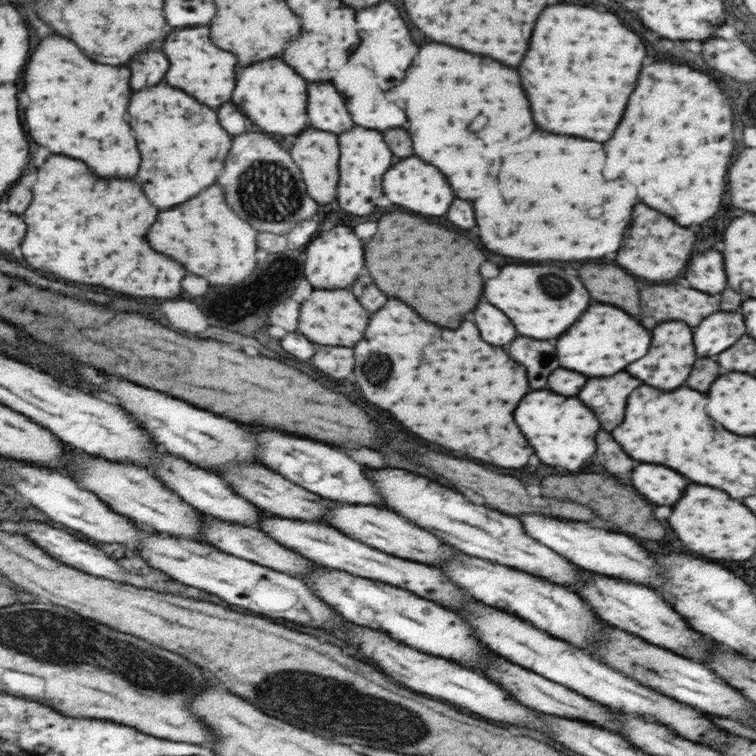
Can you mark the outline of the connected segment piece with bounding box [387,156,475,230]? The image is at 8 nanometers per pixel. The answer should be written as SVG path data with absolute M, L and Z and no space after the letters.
M415 156L399 160L399 164L395 164L395 168L391 168L391 172L387 172L387 200L389 202L393 202L393 204L397 204L397 206L401 206L405 210L423 214L423 216L443 216L447 212L447 220L453 222L455 226L465 228L465 230L473 228L475 218L473 218L471 204L465 202L465 200L457 200L457 198L453 200L453 198L455 196L453 196L451 188L447 186L443 174L437 168L429 166L429 164L423 164Z

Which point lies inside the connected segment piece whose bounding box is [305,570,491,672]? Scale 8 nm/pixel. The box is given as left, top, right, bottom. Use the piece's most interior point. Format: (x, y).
(418, 623)

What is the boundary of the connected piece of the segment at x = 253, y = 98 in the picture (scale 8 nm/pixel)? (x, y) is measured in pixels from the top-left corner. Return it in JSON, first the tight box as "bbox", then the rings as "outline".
{"bbox":[233,60,307,136],"outline":[[[265,60],[263,64],[253,64],[239,72],[239,88],[235,90],[233,100],[255,126],[263,132],[295,136],[307,126],[307,92],[305,82],[281,60]]]}

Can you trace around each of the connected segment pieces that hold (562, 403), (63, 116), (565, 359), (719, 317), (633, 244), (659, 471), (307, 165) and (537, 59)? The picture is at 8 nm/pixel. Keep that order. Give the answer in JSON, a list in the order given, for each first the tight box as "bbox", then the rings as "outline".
[{"bbox":[515,390,599,472],"outline":[[[549,390],[529,392],[527,400],[519,404],[519,412],[515,412],[515,420],[519,420],[519,428],[523,428],[523,436],[531,440],[531,448],[535,448],[535,456],[547,466],[559,466],[567,472],[579,472],[585,464],[591,462],[591,454],[595,452],[595,432],[599,430],[597,418],[585,408],[577,398],[557,396]]]},{"bbox":[25,36,141,180],"outline":[[[63,36],[45,38],[35,56],[31,56],[31,68],[27,68],[25,92],[29,96],[29,106],[25,110],[25,120],[31,136],[37,144],[47,146],[55,154],[75,156],[77,160],[87,162],[101,178],[127,178],[135,180],[141,166],[141,152],[137,148],[137,138],[133,136],[129,116],[129,102],[133,96],[131,88],[131,70],[123,66],[107,66],[93,62],[75,42]]]},{"bbox":[555,304,649,378],"outline":[[[597,304],[591,306],[591,312],[587,312],[587,316],[583,316],[583,320],[579,320],[579,324],[567,332],[567,336],[559,336],[555,348],[561,368],[583,372],[583,376],[591,378],[613,376],[647,352],[649,332],[633,322],[623,310],[607,304]]]},{"bbox":[695,312,743,356],"outline":[[[717,312],[715,316],[707,316],[699,328],[695,328],[695,352],[701,356],[711,356],[727,350],[727,346],[735,344],[739,336],[743,336],[743,318],[733,312]]]},{"bbox":[617,204,693,280],"outline":[[[637,204],[631,214],[631,228],[623,232],[623,242],[617,250],[617,264],[627,268],[633,276],[641,276],[645,280],[671,280],[683,272],[689,262],[689,254],[693,250],[693,232],[677,226],[671,218]]]},{"bbox":[631,464,687,506],"outline":[[[639,464],[637,468],[633,468],[631,482],[643,498],[649,498],[659,506],[663,506],[663,498],[665,506],[673,506],[687,486],[687,482],[677,472],[665,470],[657,464]]]},{"bbox":[289,128,339,204],"outline":[[[307,128],[303,136],[297,136],[297,142],[291,146],[289,152],[291,156],[295,156],[295,164],[303,168],[307,192],[311,192],[311,196],[315,196],[319,204],[333,202],[339,178],[339,146],[335,134]]]},{"bbox":[519,4,645,142],"outline":[[[571,4],[547,8],[543,20],[539,20],[539,28],[535,28],[535,44],[531,44],[531,52],[527,52],[527,60],[523,60],[523,68],[519,68],[519,72],[523,72],[523,88],[527,88],[527,96],[531,96],[531,108],[535,108],[535,122],[551,134],[577,136],[595,142],[609,140],[621,120],[631,90],[635,88],[643,58],[645,48],[639,36],[621,26],[617,16]]]}]

